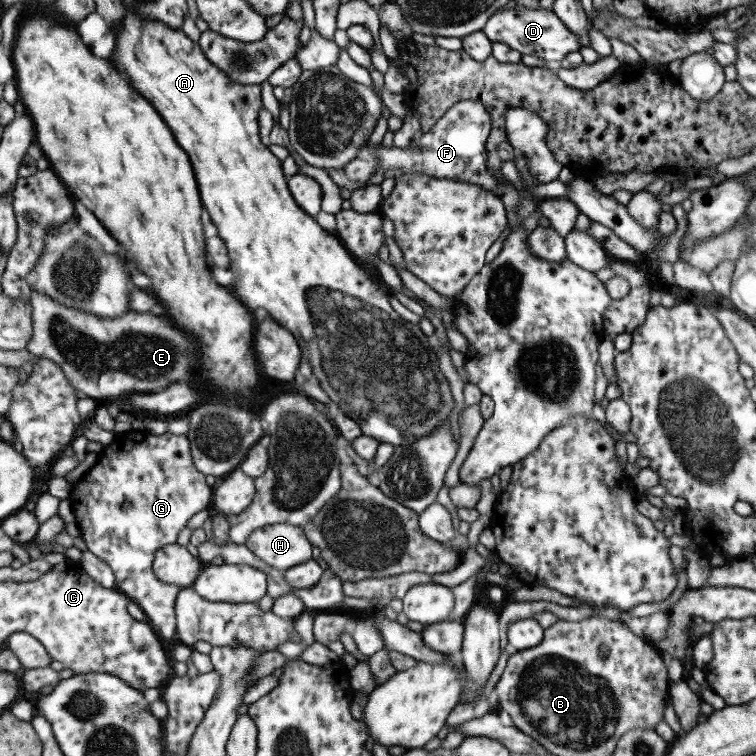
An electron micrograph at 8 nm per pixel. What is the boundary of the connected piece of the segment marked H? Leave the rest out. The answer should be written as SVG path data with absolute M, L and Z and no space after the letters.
M277 523L253 529L244 545L259 560L279 570L311 559L311 543L301 526Z

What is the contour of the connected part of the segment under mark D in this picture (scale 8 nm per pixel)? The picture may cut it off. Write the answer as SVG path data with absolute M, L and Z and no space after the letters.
M515 5L508 10L501 7L486 20L481 32L491 43L504 43L521 54L541 58L551 66L558 65L567 53L578 51L580 48L578 37L567 29L553 11L543 8L531 9Z

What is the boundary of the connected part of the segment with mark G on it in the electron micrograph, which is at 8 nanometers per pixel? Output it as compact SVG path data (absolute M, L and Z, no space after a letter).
M132 430L114 435L111 442L103 446L95 464L71 485L69 509L86 549L107 563L114 574L113 588L127 595L143 611L148 624L161 641L169 641L172 636L175 637L174 602L181 588L163 583L155 577L151 570L154 552L166 544L175 543L179 530L191 516L211 504L212 489L205 483L204 474L193 466L186 436L168 431L161 436Z

